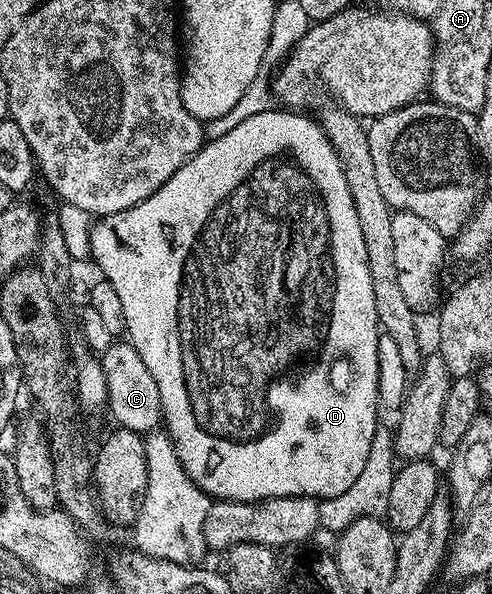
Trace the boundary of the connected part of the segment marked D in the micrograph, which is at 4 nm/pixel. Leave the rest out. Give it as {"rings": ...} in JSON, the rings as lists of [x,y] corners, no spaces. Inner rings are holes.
{"rings":[[[270,108],[267,111],[259,112],[258,115],[251,116],[235,128],[219,136],[218,139],[208,140],[202,145],[201,151],[179,172],[171,176],[155,191],[150,198],[144,198],[139,204],[135,204],[126,210],[120,210],[118,214],[107,214],[96,219],[97,222],[89,230],[89,250],[93,253],[93,258],[97,261],[97,266],[101,269],[100,277],[115,288],[115,293],[119,295],[119,300],[123,303],[123,316],[125,317],[125,328],[128,341],[143,356],[143,364],[151,371],[151,376],[155,376],[155,384],[159,384],[159,400],[161,401],[161,416],[163,419],[164,433],[169,435],[173,442],[173,448],[187,476],[209,495],[213,500],[224,500],[226,502],[265,502],[268,498],[282,498],[283,496],[305,495],[306,498],[322,500],[339,496],[340,493],[347,491],[351,484],[355,483],[359,474],[363,472],[363,464],[367,461],[368,452],[371,449],[371,440],[375,434],[375,428],[379,423],[377,417],[377,381],[381,378],[381,366],[377,363],[377,334],[379,335],[379,325],[375,312],[375,297],[372,292],[371,273],[368,268],[367,247],[363,244],[363,231],[359,229],[359,216],[355,216],[355,200],[351,200],[351,188],[347,188],[347,176],[343,176],[343,168],[339,164],[339,156],[335,148],[327,140],[327,136],[322,132],[320,125],[309,118],[304,118],[304,113],[290,112],[285,108]]]}

